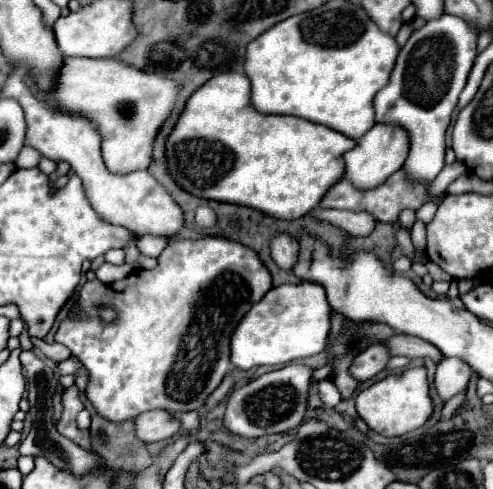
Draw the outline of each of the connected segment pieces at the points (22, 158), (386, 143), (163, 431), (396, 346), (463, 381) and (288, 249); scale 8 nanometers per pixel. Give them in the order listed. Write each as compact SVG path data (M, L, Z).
M23 147L23 151L19 153L15 165L29 169L29 167L37 167L37 165L39 165L39 159L41 159L41 155L39 155L37 149L33 149L33 147Z
M377 123L371 131L367 131L367 135L363 135L363 139L357 141L355 149L345 153L345 165L347 165L345 177L361 191L381 185L389 175L393 175L397 169L403 167L409 153L409 141L411 139L407 131L403 131L403 127L391 123Z
M147 411L135 419L137 437L145 443L171 439L181 431L179 419L169 415L167 411Z
M393 335L385 345L391 349L391 355L405 355L409 359L429 357L435 363L439 363L439 359L443 359L443 353L435 345L431 345L419 337L411 337L411 335Z
M445 357L437 365L437 371L435 371L435 389L437 389L437 395L441 397L441 401L447 403L455 395L467 391L471 373L473 373L471 367L467 363L463 363L461 359Z
M279 233L271 239L271 259L283 269L283 271L291 271L293 265L297 263L297 255L299 255L299 243L293 235L289 233Z

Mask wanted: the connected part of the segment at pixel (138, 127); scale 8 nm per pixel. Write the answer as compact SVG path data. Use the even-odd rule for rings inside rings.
M63 57L65 65L59 73L59 87L47 95L47 101L53 107L59 107L63 111L73 111L79 115L89 117L101 137L103 137L103 159L107 169L117 173L129 173L137 169L147 169L153 159L153 143L157 133L161 131L163 123L171 117L171 111L175 109L177 95L179 95L179 81L167 79L163 75L139 71L137 67L131 67L117 59L83 59L83 57Z

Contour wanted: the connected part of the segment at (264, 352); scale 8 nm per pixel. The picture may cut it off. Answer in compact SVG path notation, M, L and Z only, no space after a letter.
M317 283L279 285L255 303L241 319L231 337L231 363L239 369L259 365L285 365L295 359L311 357L327 347L331 331L331 305L327 303L325 289Z

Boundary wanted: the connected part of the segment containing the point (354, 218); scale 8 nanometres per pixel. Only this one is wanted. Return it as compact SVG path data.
M315 209L313 211L315 217L325 219L345 231L349 231L351 235L369 235L369 231L373 231L377 219L367 213L367 211L337 211L337 209Z

